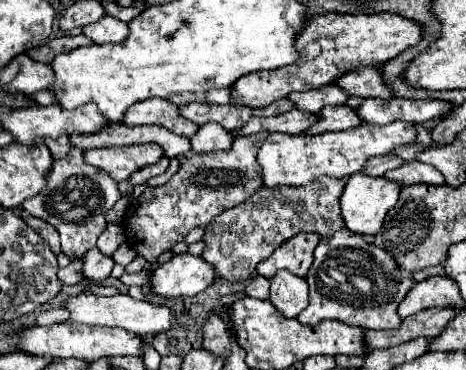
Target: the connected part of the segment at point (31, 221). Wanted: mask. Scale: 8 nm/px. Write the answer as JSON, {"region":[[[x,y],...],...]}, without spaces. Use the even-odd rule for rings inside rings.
{"region":[[[32,216],[26,218],[26,224],[32,226],[32,228],[50,244],[50,248],[54,250],[54,254],[60,254],[60,236],[56,234],[56,228],[54,228],[54,226],[50,226],[50,224],[44,222],[44,220],[32,218]]]}

